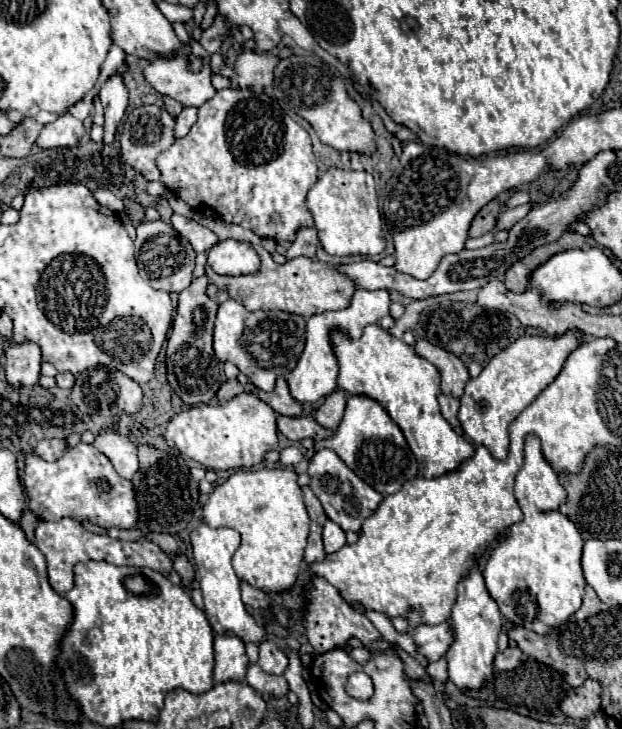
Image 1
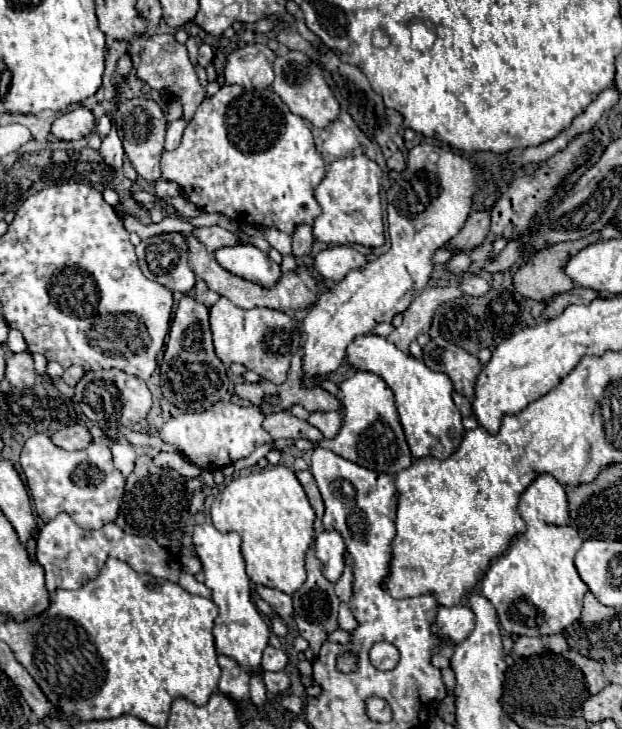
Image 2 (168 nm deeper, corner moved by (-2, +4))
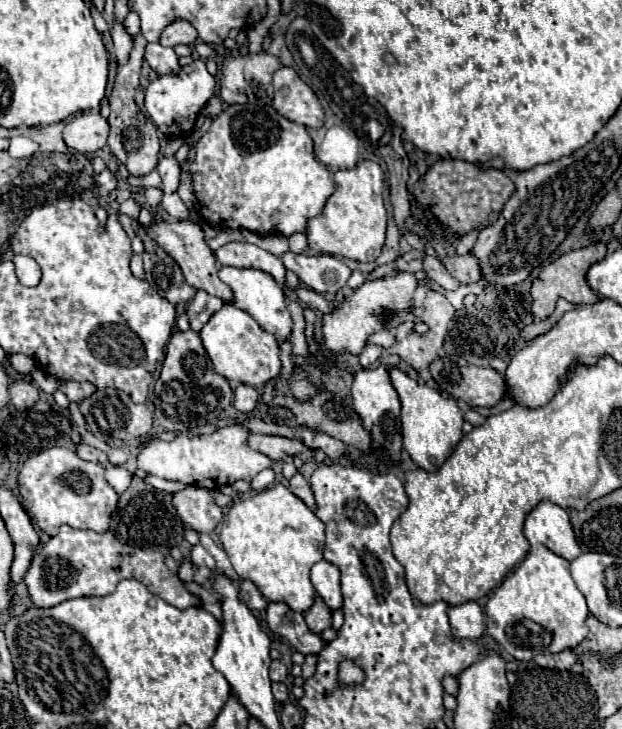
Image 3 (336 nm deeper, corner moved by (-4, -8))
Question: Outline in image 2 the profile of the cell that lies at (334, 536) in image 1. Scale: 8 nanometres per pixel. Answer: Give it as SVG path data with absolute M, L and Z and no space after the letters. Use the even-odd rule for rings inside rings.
M320 532L314 542L316 558L324 564L324 576L336 584L344 572L344 540L338 532Z

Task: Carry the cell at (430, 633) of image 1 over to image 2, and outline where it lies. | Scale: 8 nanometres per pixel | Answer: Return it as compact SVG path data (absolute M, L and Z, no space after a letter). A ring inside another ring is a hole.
M466 604L458 606L440 606L434 632L438 636L448 636L454 644L460 644L468 638L474 628L474 612Z

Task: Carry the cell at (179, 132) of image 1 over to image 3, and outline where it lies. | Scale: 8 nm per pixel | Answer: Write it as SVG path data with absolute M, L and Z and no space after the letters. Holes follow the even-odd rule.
M164 156L156 170L162 178L162 192L176 192L180 186L180 164L176 156Z

